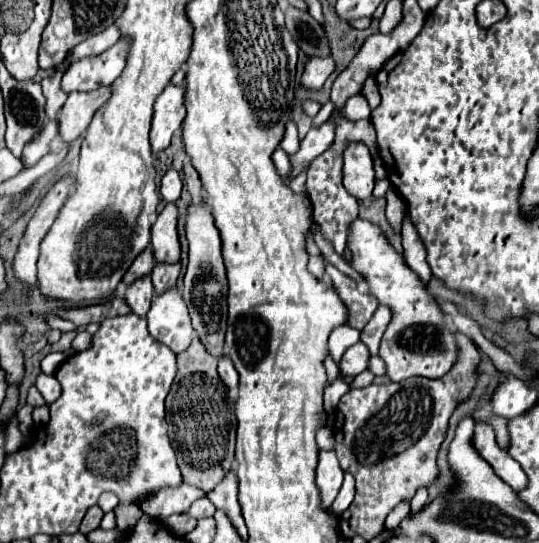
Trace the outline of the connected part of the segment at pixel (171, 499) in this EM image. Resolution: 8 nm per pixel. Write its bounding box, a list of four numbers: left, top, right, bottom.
[140,484,206,520]

